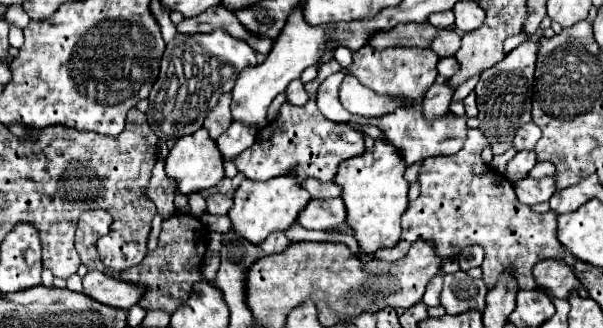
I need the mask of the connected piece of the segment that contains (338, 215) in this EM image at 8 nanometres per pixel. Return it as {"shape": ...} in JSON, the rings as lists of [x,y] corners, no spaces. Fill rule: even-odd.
{"shape":[[[311,199],[307,207],[299,213],[297,223],[305,229],[319,229],[319,231],[329,231],[341,223],[345,223],[345,205],[343,201],[337,199]]]}

